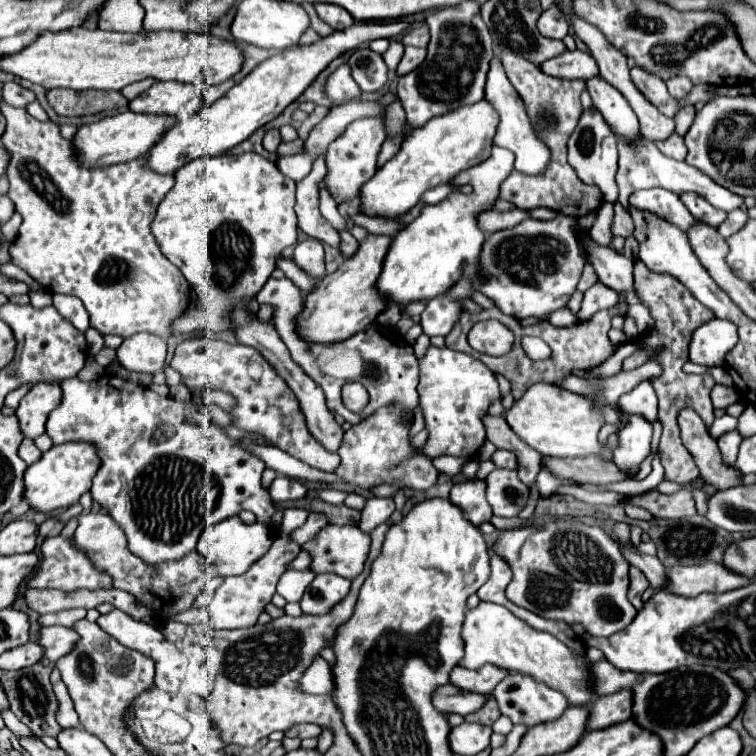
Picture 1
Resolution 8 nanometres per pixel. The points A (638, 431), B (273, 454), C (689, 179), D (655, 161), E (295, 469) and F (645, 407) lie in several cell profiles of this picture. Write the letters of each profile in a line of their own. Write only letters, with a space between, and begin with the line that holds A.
A
B E
C D
F

